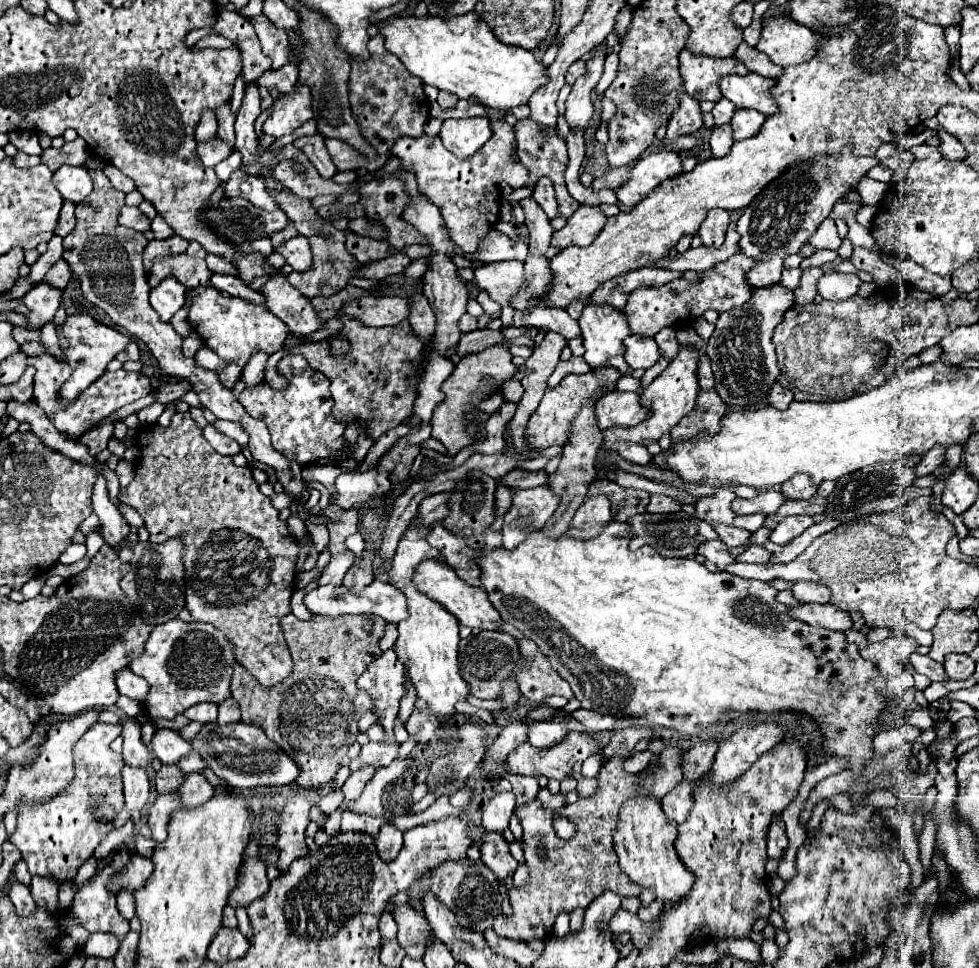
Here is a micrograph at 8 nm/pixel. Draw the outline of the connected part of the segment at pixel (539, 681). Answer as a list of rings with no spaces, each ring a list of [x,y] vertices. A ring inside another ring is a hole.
[[[523,638],[518,644],[521,654],[529,659],[525,662],[522,673],[516,677],[520,683],[520,691],[528,701],[540,705],[548,695],[562,695],[566,699],[574,697],[570,685],[556,673],[556,669],[552,669],[549,660],[534,641]]]

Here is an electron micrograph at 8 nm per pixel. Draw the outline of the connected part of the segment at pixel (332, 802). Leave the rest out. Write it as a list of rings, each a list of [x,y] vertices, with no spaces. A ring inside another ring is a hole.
[[[342,790],[339,792],[330,792],[328,795],[320,799],[319,808],[323,812],[330,814],[341,805],[343,799],[344,793]]]

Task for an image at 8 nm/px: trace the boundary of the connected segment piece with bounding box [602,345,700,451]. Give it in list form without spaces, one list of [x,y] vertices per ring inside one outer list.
[[[680,345],[682,349],[678,351],[678,355],[668,363],[668,367],[642,391],[642,399],[644,405],[648,409],[652,409],[652,417],[636,427],[630,429],[606,429],[604,431],[604,439],[606,439],[606,447],[602,447],[604,451],[610,451],[610,445],[618,439],[624,441],[634,441],[634,443],[644,443],[644,439],[654,439],[658,441],[660,435],[668,433],[686,413],[690,413],[696,405],[696,397],[700,391],[698,385],[698,377],[696,377],[696,369],[698,369],[698,357],[700,357],[700,349],[694,345]]]

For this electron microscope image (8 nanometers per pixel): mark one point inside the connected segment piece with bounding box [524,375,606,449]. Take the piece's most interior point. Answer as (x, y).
(549, 424)

